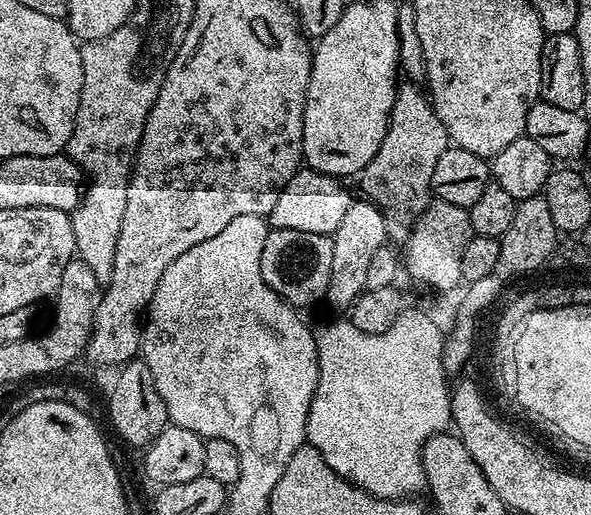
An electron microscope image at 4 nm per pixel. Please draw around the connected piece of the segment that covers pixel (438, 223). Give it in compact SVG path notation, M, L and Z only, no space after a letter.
M430 200L403 246L404 272L409 272L410 279L418 281L425 289L456 290L462 284L459 263L472 233L468 209L455 207L455 203Z

